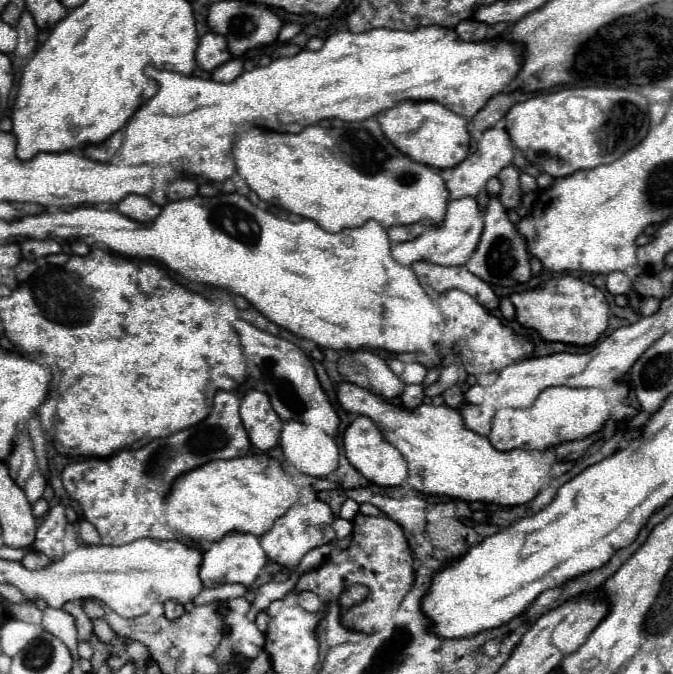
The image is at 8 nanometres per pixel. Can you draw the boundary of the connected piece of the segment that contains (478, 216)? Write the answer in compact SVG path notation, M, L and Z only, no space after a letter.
M452 199L448 203L446 217L442 225L430 225L418 239L412 239L408 243L394 243L392 245L392 257L402 265L412 265L416 261L426 261L434 265L464 265L470 255L474 253L474 247L478 247L478 239L482 235L484 227L484 213L478 207L478 199Z

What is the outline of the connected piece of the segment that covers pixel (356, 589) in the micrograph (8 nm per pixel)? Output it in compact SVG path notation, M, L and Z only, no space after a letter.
M352 585L352 587L348 587L348 589L342 593L342 597L340 597L340 607L342 607L342 611L346 611L348 607L360 603L362 599L366 599L366 595L368 595L368 589L366 589L364 585Z

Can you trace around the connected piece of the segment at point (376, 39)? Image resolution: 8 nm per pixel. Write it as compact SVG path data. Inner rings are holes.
M420 27L416 31L392 31L392 29L372 29L372 31L364 31L364 33L350 33L350 31L338 31L338 33L332 33L324 47L318 49L318 51L300 51L298 55L294 57L282 57L282 59L276 59L272 61L268 67L256 67L252 71L244 71L238 79L234 79L232 83L216 83L212 79L200 79L200 77L194 77L194 75L182 75L182 73L174 73L174 71L160 71L160 69L154 69L154 67L148 67L146 69L146 75L152 77L156 83L158 83L158 93L148 99L134 115L132 119L128 121L126 129L124 129L124 143L120 147L120 151L114 155L114 159L111 163L114 165L142 165L142 163L150 163L150 165L166 165L178 173L190 173L190 175L198 175L202 179L208 179L208 181L226 181L230 179L234 173L236 173L236 163L234 163L234 155L232 155L232 149L234 149L234 139L244 131L244 129L250 129L250 127L260 127L260 129L268 129L268 131L278 131L278 133L300 133L304 127L308 125L314 125L322 119L342 119L342 121L364 121L380 111L386 111L402 101L436 101L440 105L444 105L446 109L466 117L466 119L472 119L476 115L476 111L480 111L486 101L490 97L494 97L496 93L500 93L508 83L512 83L512 79L516 77L516 71L520 69L522 65L522 47L516 45L516 43L508 43L504 39L488 39L488 41L482 41L482 43L464 43L464 41L458 41L456 33L454 31L448 31L448 29L442 29L442 27Z

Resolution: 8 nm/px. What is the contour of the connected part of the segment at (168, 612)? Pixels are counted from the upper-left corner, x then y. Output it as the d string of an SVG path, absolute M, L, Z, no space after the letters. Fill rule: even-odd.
M166 601L166 603L164 603L164 615L166 615L168 621L174 621L174 619L178 619L180 615L184 615L184 607L178 605L178 603L174 603L174 601Z

